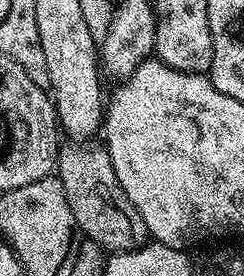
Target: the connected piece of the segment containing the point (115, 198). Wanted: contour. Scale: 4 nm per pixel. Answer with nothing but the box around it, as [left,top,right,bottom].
[57,140,149,252]

